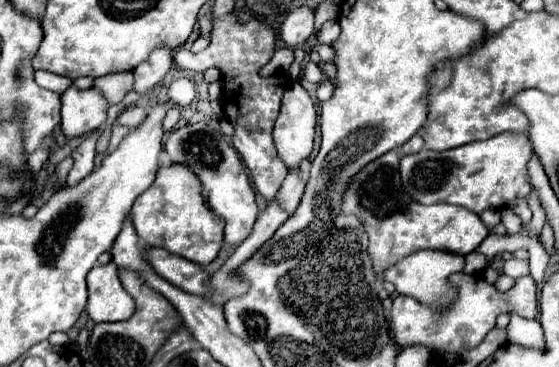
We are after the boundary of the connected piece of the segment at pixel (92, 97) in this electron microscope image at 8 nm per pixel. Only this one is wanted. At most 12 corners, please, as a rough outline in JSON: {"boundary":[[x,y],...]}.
{"boundary":[[70,86],[62,134],[80,138],[106,122],[108,102]]}

